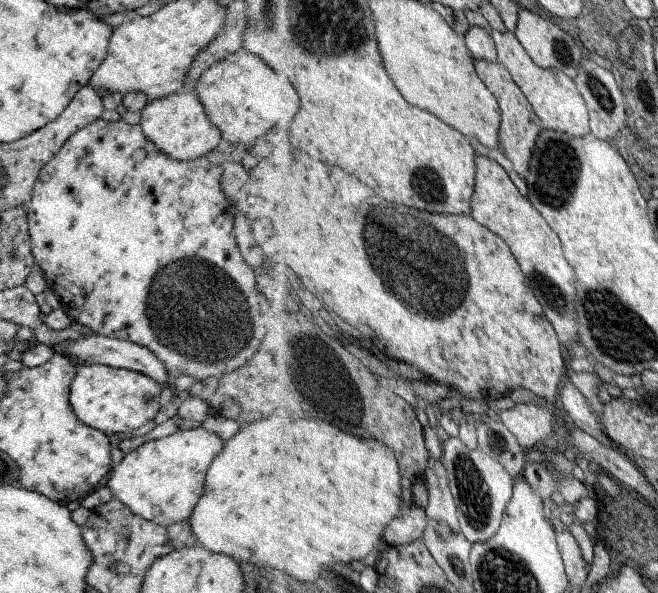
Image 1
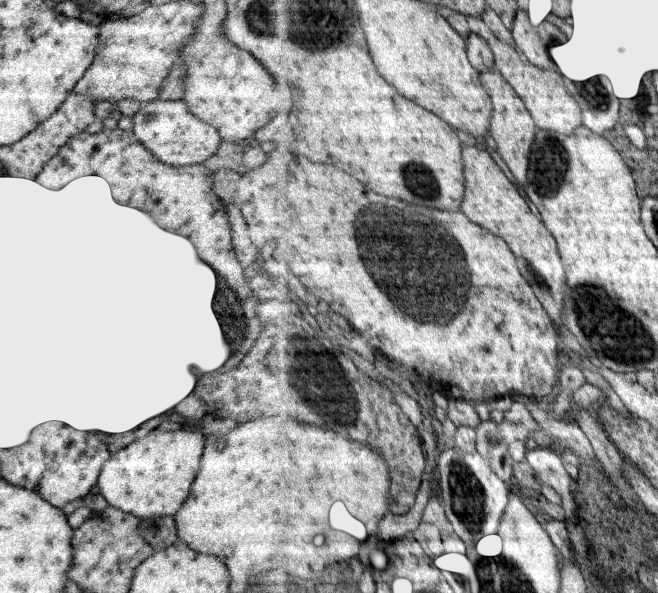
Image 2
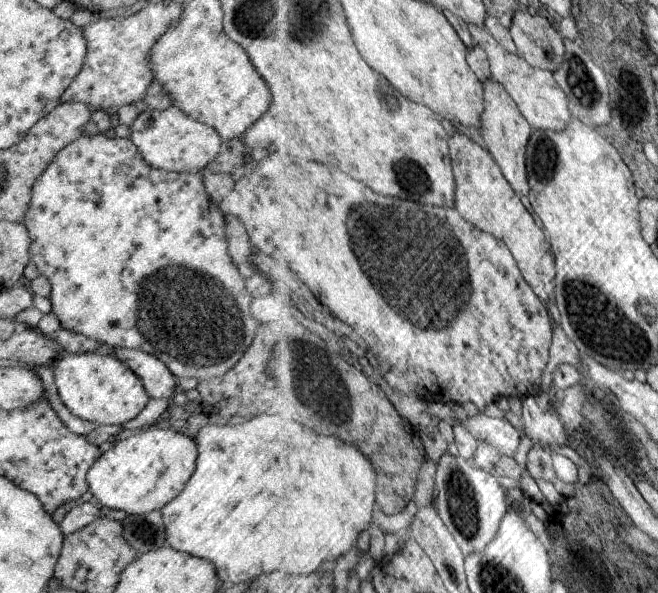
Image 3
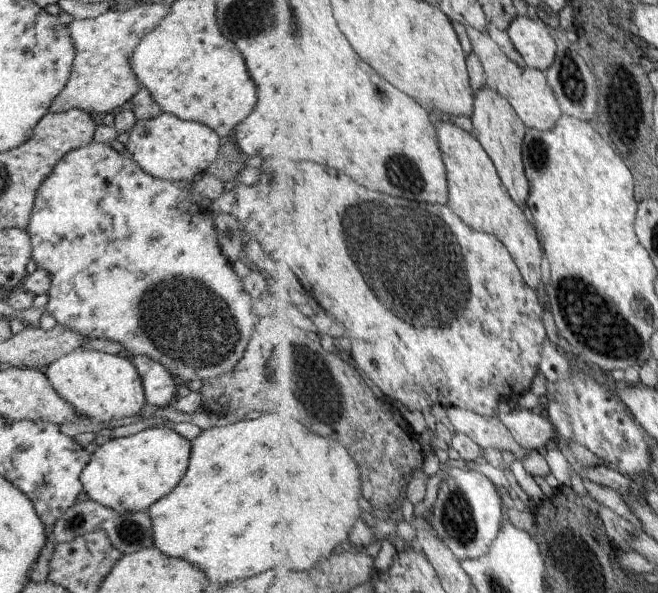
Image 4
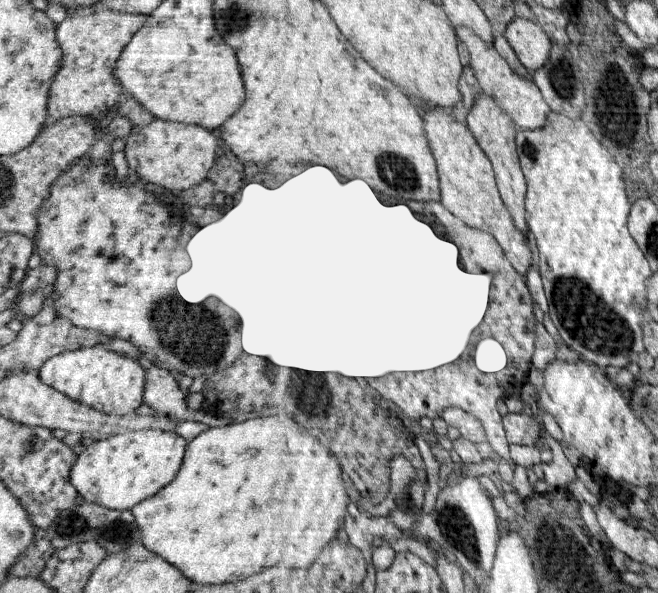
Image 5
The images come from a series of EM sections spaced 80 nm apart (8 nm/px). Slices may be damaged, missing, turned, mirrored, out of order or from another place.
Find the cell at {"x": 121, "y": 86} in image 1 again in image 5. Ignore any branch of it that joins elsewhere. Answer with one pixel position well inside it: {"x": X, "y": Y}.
{"x": 85, "y": 85}

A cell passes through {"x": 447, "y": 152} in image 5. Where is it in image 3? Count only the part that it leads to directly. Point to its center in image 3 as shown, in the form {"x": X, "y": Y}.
{"x": 485, "y": 197}

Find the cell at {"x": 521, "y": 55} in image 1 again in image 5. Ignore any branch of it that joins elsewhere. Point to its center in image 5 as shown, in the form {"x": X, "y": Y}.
{"x": 520, "y": 96}

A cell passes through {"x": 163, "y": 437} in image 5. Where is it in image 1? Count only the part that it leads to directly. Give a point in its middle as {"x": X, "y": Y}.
{"x": 161, "y": 481}

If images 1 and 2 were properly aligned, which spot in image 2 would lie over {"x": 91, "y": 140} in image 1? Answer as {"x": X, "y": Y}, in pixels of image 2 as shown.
{"x": 91, "y": 140}

